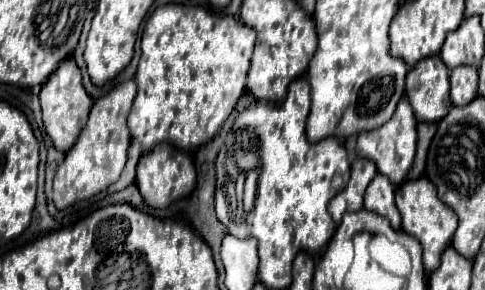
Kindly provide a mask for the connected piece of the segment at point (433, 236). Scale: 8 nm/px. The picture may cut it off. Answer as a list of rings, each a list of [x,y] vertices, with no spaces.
[[[427,178],[409,180],[405,182],[405,186],[397,186],[395,200],[401,212],[401,228],[403,232],[415,236],[421,242],[423,266],[425,266],[425,272],[431,274],[441,264],[443,250],[451,244],[451,238],[457,230],[457,214],[437,198],[437,190]]]

